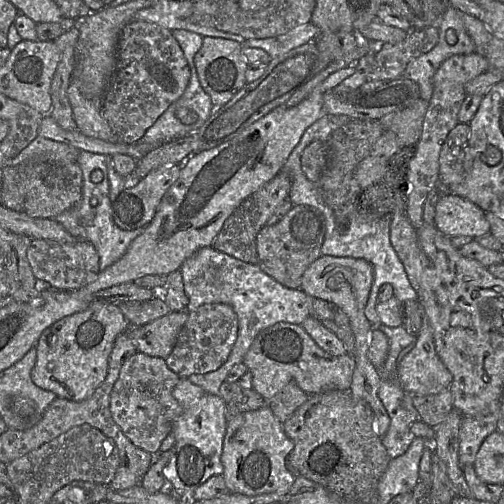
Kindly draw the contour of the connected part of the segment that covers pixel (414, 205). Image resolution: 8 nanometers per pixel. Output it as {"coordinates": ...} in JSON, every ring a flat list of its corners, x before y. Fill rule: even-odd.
{"coordinates":[[476,52,458,54,446,59,433,76,433,93,423,122,422,133,414,149,406,173,406,217,415,230,423,224,424,205,431,191,438,186,439,157,450,131,458,124,458,113,466,98,465,84,488,71,485,57]]}

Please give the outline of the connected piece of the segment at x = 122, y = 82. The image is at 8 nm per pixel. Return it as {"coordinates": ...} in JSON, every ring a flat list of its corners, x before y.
{"coordinates":[[132,20,121,31,116,66,102,98,102,115,123,143,138,142,158,117,177,101,190,80,190,68,170,29]]}

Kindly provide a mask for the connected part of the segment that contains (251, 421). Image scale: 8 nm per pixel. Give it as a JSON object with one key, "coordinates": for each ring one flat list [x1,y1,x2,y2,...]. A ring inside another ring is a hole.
{"coordinates":[[269,405,229,418,221,460,224,467,223,477,231,493,256,496,290,488,296,476,286,468,286,458,293,449,294,442,286,435,283,423]]}

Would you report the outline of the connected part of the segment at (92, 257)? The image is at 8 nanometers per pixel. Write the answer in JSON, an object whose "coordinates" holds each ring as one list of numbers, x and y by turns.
{"coordinates":[[32,239,27,258,34,277,59,290,78,289,100,273,98,252,89,241,64,243,49,239]]}

